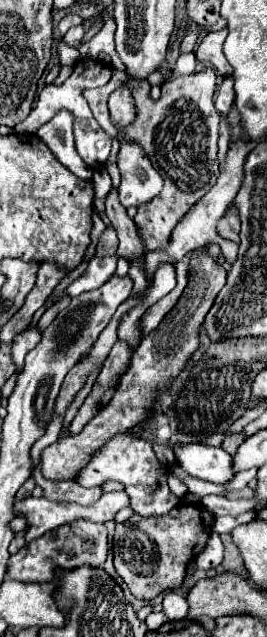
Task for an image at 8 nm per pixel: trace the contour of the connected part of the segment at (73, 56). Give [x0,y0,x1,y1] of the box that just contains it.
[57,41,81,66]

